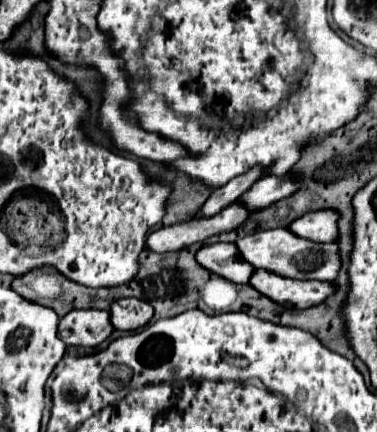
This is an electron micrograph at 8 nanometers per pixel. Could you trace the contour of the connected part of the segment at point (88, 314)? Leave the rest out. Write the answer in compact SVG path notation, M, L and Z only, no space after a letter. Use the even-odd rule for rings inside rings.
M73 309L59 321L59 337L65 345L97 347L113 333L111 313L101 309Z

